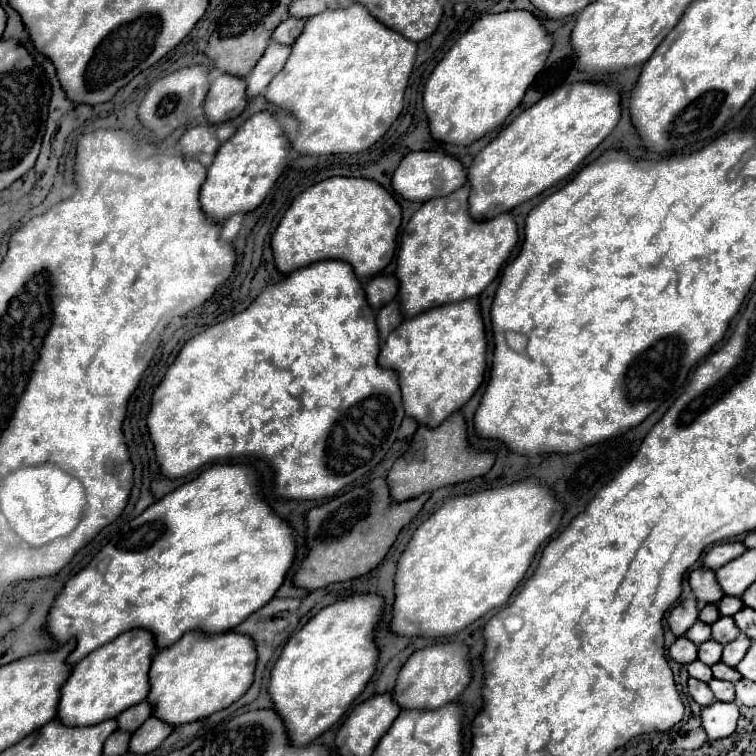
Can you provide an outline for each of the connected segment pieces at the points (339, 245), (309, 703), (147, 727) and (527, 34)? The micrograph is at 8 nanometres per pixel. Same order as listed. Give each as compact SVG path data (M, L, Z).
M331 177L303 191L279 221L273 237L273 257L281 273L291 273L323 259L343 259L353 265L357 277L383 271L397 247L401 225L399 201L377 181L363 177Z
M377 593L345 597L323 607L285 643L271 671L269 695L285 719L293 745L309 745L331 729L373 677L379 659L375 629L383 609L385 599Z
M149 717L149 721L145 721L131 737L129 743L129 751L131 753L149 753L153 751L169 733L173 731L173 725L157 719L157 717Z
M505 11L497 15L483 15L477 19L467 33L463 33L457 43L445 53L435 71L425 83L423 91L423 109L429 117L431 135L445 143L469 145L483 137L485 133L499 127L507 115L521 103L525 91L543 69L553 47L553 39L545 25L531 11Z

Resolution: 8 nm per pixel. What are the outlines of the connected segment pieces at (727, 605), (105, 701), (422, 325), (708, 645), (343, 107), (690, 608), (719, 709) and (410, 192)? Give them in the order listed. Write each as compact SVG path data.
M725 595L721 601L719 601L719 613L721 615L735 615L739 609L743 609L743 601L739 599L739 597L729 597L729 595Z
M131 629L115 637L111 643L91 651L81 661L73 665L69 681L61 689L59 713L57 717L65 725L93 725L111 717L117 717L129 705L149 695L149 669L157 643L151 631Z
M479 297L477 301L457 301L453 305L441 305L437 309L429 309L419 313L417 317L405 319L385 341L381 347L379 363L383 367L395 369L399 373L401 391L403 391L403 407L409 417L417 417L417 423L423 425L439 425L451 413L459 411L479 389L483 383L485 361L487 359L487 339L485 339L485 325L481 315Z
M709 639L699 645L699 659L705 661L705 665L715 665L721 661L721 651L723 651L723 645Z
M353 3L347 9L325 11L309 17L303 33L291 47L285 67L269 83L265 99L285 109L297 119L297 133L291 147L301 155L327 153L359 153L381 139L391 123L403 111L403 95L415 63L417 43L387 29L375 17L369 17L363 5Z
M695 597L681 601L673 611L669 613L669 627L679 637L683 635L699 617L699 603Z
M713 701L711 705L703 707L701 719L703 719L703 729L707 731L709 739L729 737L737 727L739 705L735 701L731 701L731 703Z
M411 151L403 157L397 171L393 173L393 189L409 201L427 201L431 197L449 195L455 189L463 187L465 181L467 169L463 167L463 163L457 157L439 151Z

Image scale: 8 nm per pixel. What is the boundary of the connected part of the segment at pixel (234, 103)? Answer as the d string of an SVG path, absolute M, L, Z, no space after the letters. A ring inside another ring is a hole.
M221 73L213 83L203 103L203 117L207 125L219 125L235 119L247 107L245 81Z

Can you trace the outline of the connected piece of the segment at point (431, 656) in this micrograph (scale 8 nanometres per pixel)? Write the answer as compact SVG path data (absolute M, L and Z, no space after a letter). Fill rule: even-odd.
M433 643L415 651L407 659L403 669L399 671L393 697L403 709L437 709L445 703L455 701L467 689L471 679L473 671L469 661L469 647L465 643Z

